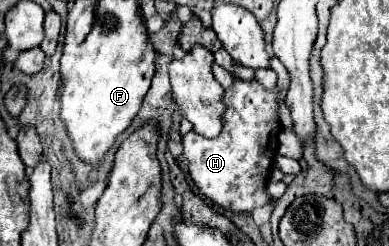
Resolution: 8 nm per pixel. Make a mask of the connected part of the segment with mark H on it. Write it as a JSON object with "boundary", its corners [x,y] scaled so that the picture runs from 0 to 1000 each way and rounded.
{"boundary":[[[602,321],[602,346],[581,362],[576,378],[581,419],[581,467],[576,467],[576,516],[571,541],[550,565],[530,565],[519,549],[504,549],[488,533],[473,549],[473,630],[488,654],[488,720],[509,752],[514,785],[560,825],[576,850],[591,858],[653,858],[658,841],[679,841],[689,801],[689,711],[704,679],[704,638],[715,606],[715,541],[720,541],[720,484],[715,484],[715,435],[710,435],[710,354],[684,370],[658,321],[648,329],[617,329]]]}

